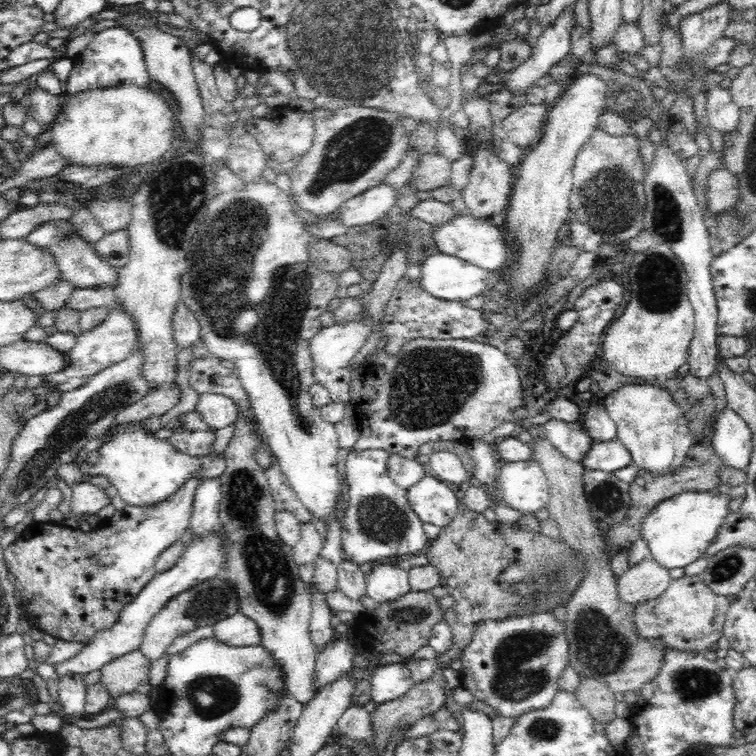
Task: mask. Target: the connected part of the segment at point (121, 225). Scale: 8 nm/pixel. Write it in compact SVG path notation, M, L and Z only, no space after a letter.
M92 202L87 207L105 234L127 230L131 222L131 206L127 203Z

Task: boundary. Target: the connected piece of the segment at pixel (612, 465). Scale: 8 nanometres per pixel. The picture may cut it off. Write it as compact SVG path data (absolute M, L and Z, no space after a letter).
M618 440L593 442L586 456L582 456L582 464L586 469L613 473L631 465L632 457L630 451Z

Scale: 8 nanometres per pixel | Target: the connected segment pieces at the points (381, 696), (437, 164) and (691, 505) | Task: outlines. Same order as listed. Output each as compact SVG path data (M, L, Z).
M405 662L379 666L371 679L371 700L378 705L397 700L407 694L414 684Z
M438 152L424 154L407 183L416 191L432 191L449 184L451 164Z
M682 492L672 498L659 502L643 519L640 527L641 537L648 543L650 558L656 564L672 570L684 568L703 556L718 534L720 525L728 516L730 502L738 498L738 492L720 494L719 492Z

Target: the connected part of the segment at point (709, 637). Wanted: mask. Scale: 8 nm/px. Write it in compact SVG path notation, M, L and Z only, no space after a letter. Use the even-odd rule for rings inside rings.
M684 575L681 578L672 579L664 594L636 604L633 619L637 632L642 639L659 639L666 646L666 649L706 652L723 636L723 624L731 602L732 598L718 596L712 592L708 585L703 583L700 575Z

